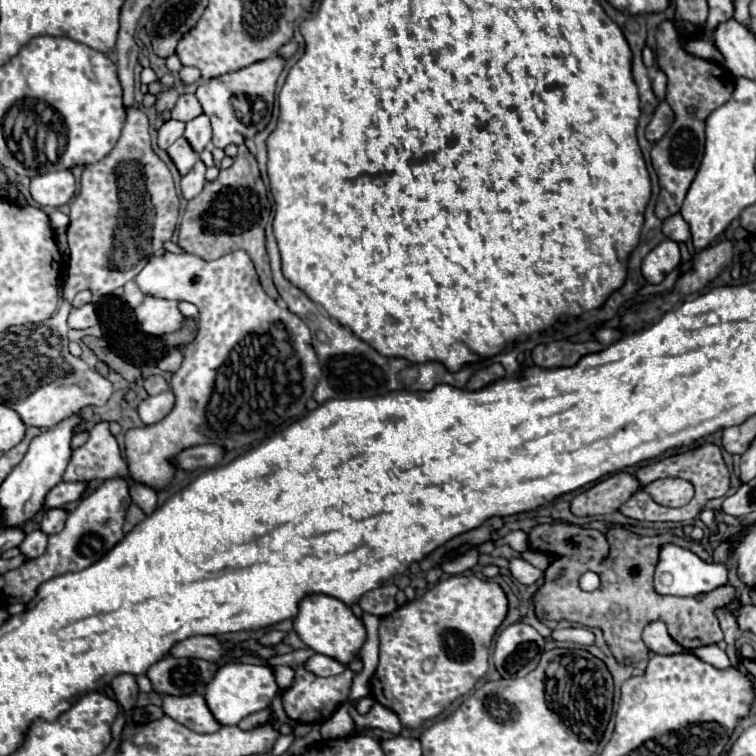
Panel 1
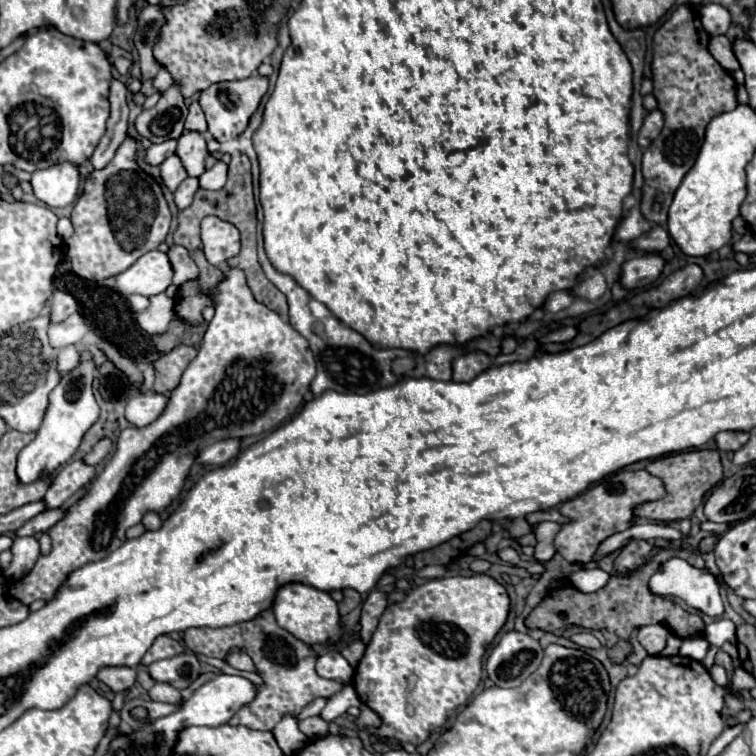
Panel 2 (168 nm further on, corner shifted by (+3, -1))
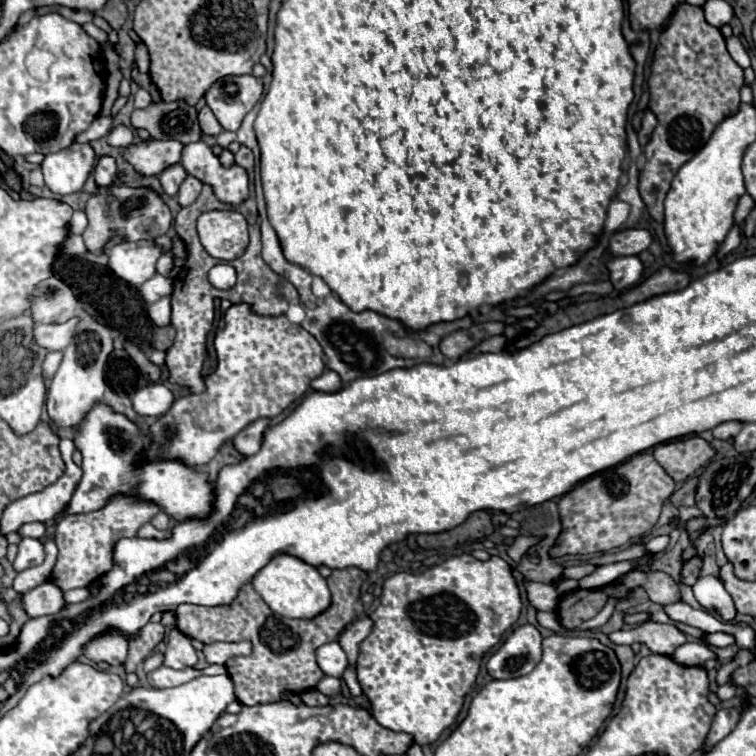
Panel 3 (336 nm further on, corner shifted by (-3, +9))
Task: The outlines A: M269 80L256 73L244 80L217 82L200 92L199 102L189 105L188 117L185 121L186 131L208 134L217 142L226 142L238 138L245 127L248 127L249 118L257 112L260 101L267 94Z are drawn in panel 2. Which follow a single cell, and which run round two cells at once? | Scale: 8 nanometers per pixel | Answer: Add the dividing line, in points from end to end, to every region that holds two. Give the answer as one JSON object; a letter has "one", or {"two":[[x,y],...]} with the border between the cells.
{"A":{"two":[[199,102],[206,121],[207,133]]}}

